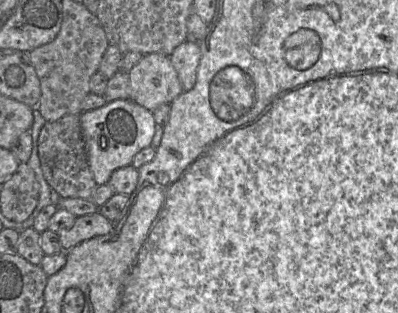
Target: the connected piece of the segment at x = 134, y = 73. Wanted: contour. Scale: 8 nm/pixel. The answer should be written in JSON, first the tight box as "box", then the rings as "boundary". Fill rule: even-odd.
{"box":[103,53,183,112],"boundary":[[[149,53],[144,55],[131,70],[127,72],[118,70],[109,78],[103,97],[106,102],[117,99],[129,100],[153,112],[161,104],[171,104],[183,91],[170,56],[160,53]]]}

